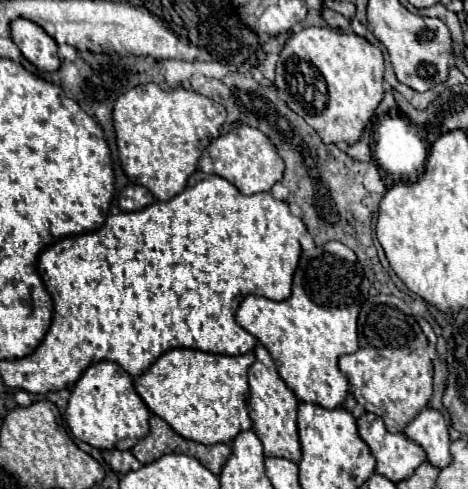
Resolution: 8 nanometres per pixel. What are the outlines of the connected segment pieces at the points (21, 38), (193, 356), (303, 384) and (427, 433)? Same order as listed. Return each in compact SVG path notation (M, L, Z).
M16 18L10 24L10 38L20 48L22 56L30 60L38 70L54 72L60 68L56 42L34 22L26 18Z
M174 348L164 352L144 374L134 380L134 388L144 404L168 422L168 426L186 440L212 446L232 442L238 432L250 430L248 416L248 368L254 364L254 354L222 356L192 348Z
M306 234L302 238L302 258L294 274L292 296L282 302L246 296L236 310L236 322L264 344L280 378L300 402L330 410L340 408L348 394L348 380L338 368L338 358L358 350L356 320L360 294L366 294L368 286L356 254L348 246L328 242L318 248L312 236Z
M424 408L406 428L404 434L408 440L416 442L424 452L432 466L446 468L452 460L448 446L450 436L446 428L446 420L438 410Z

